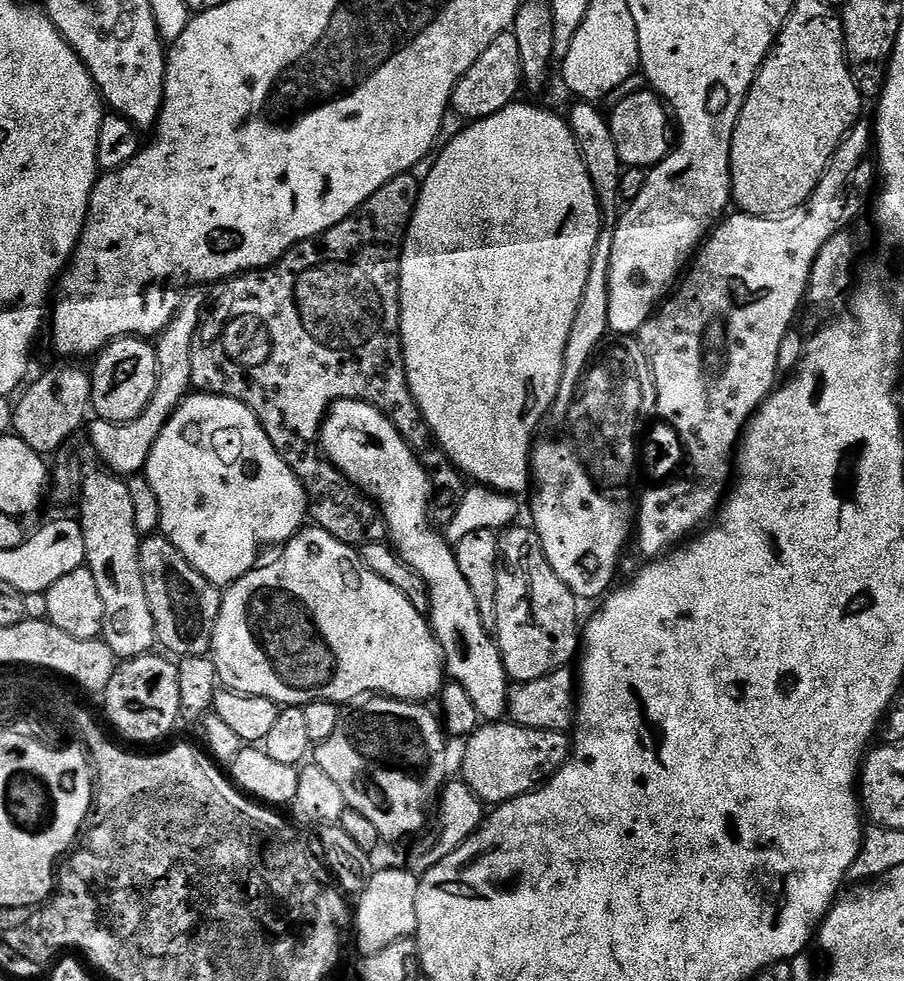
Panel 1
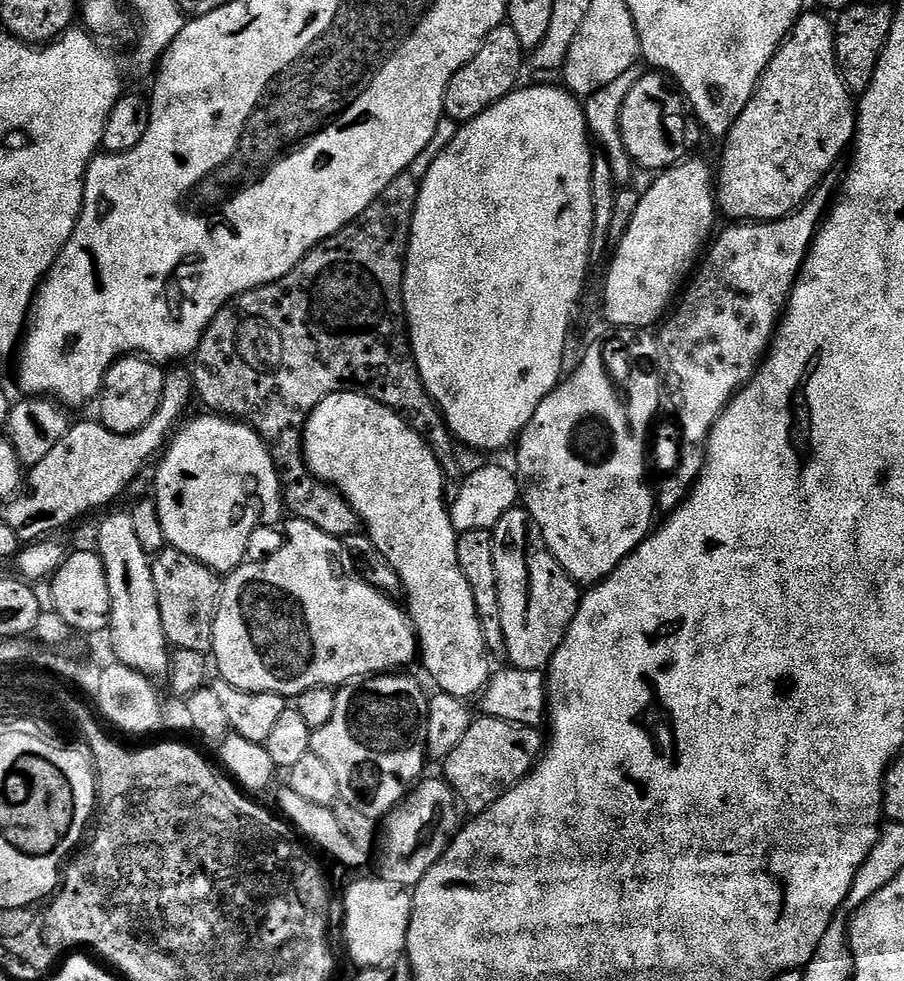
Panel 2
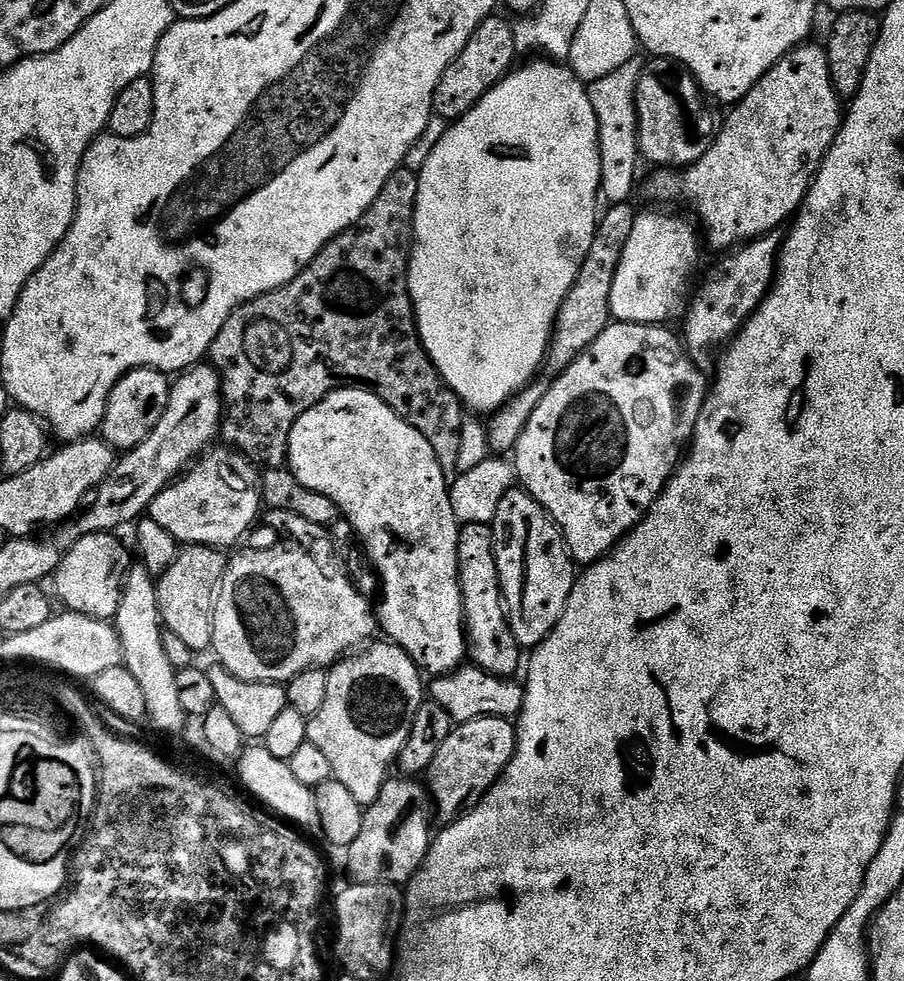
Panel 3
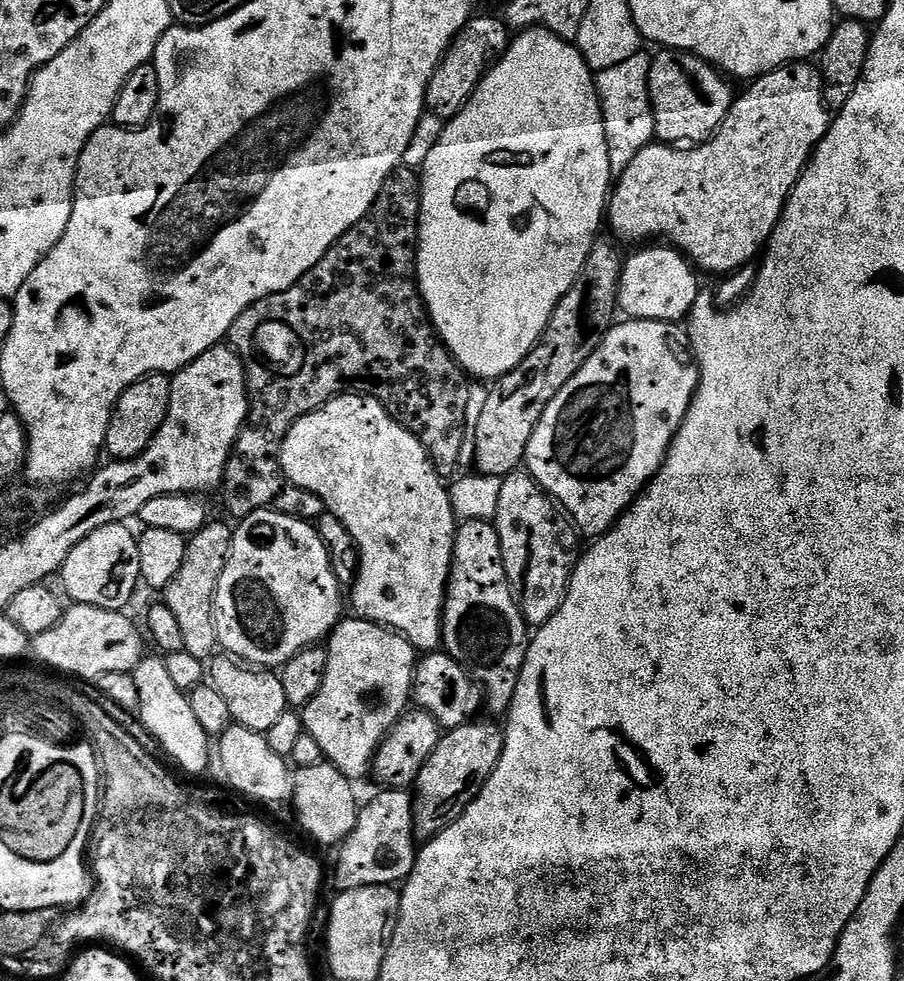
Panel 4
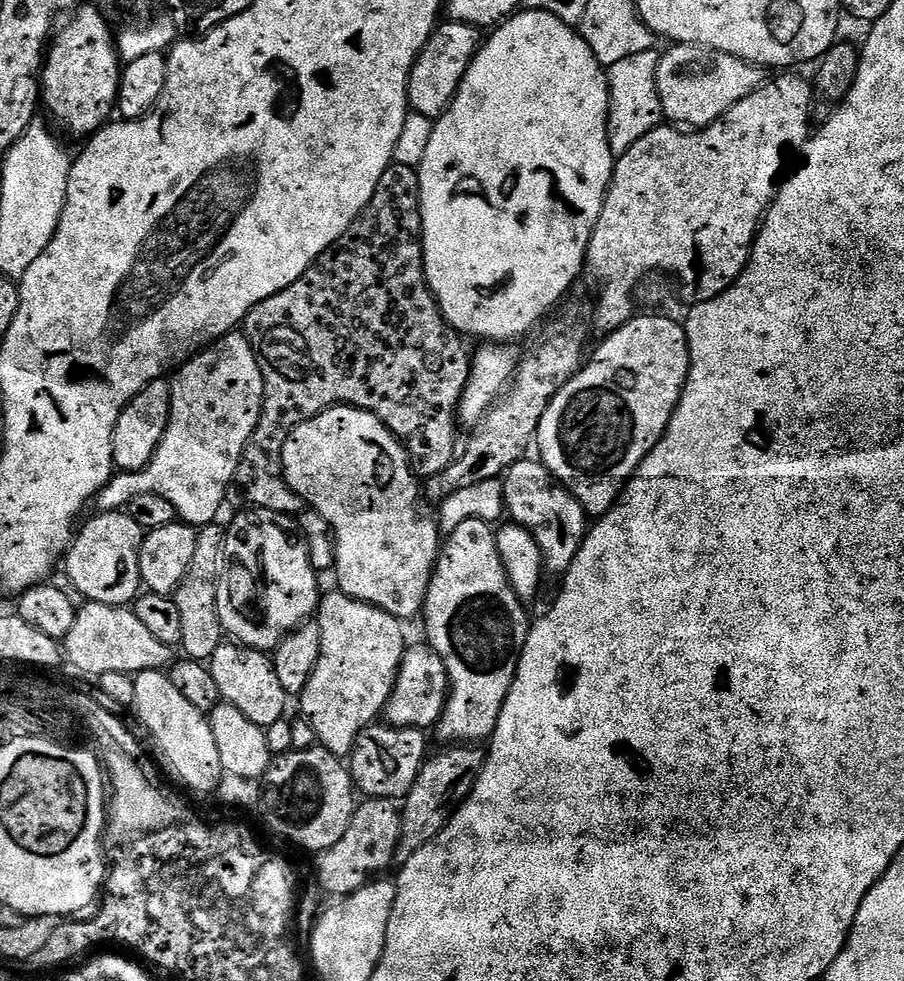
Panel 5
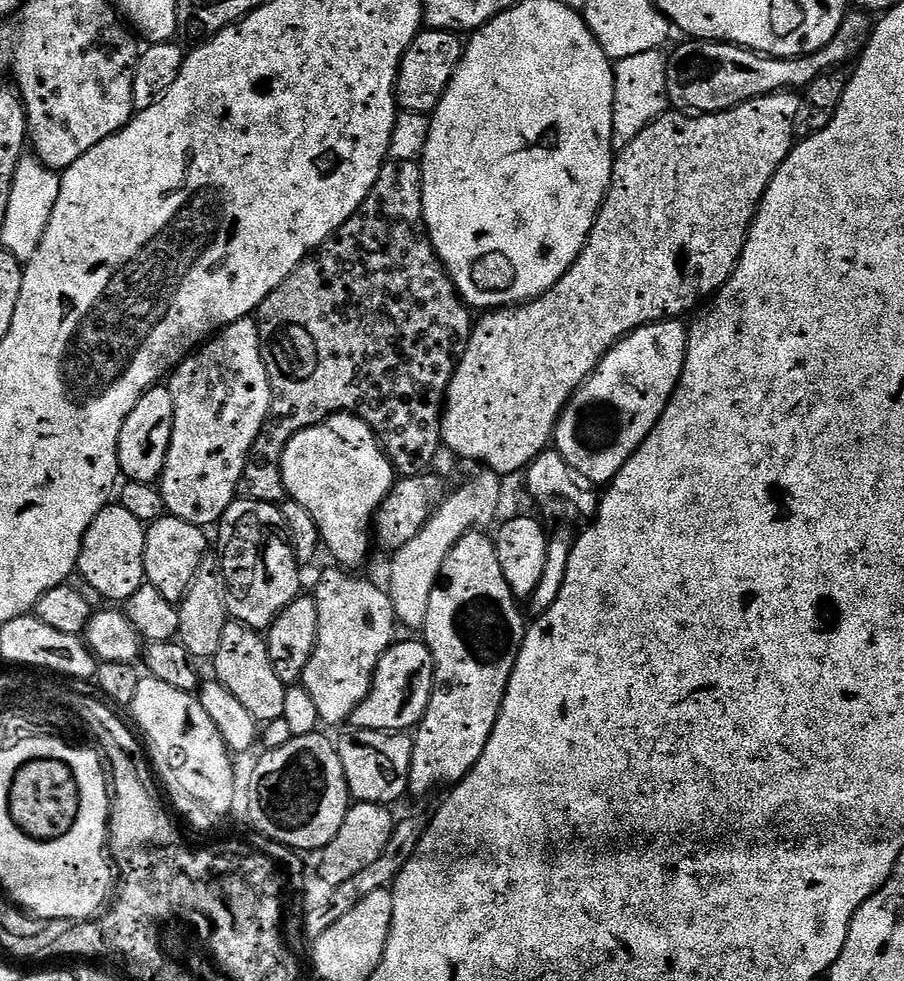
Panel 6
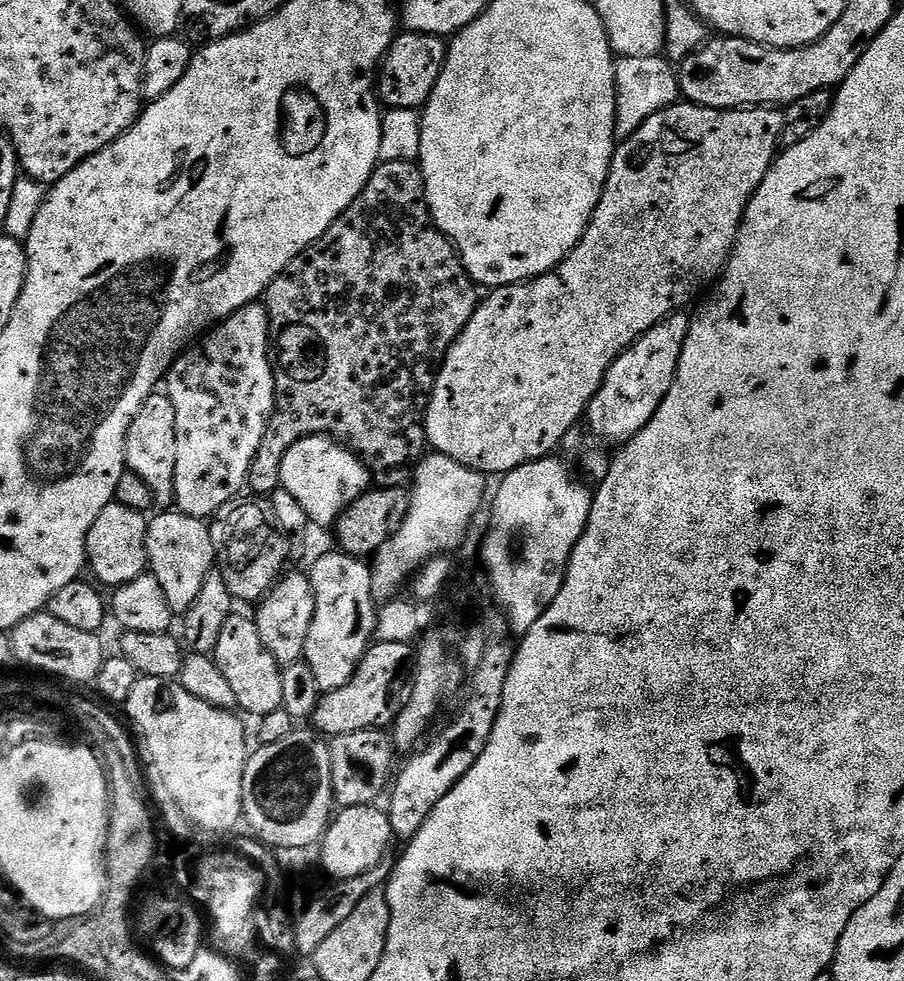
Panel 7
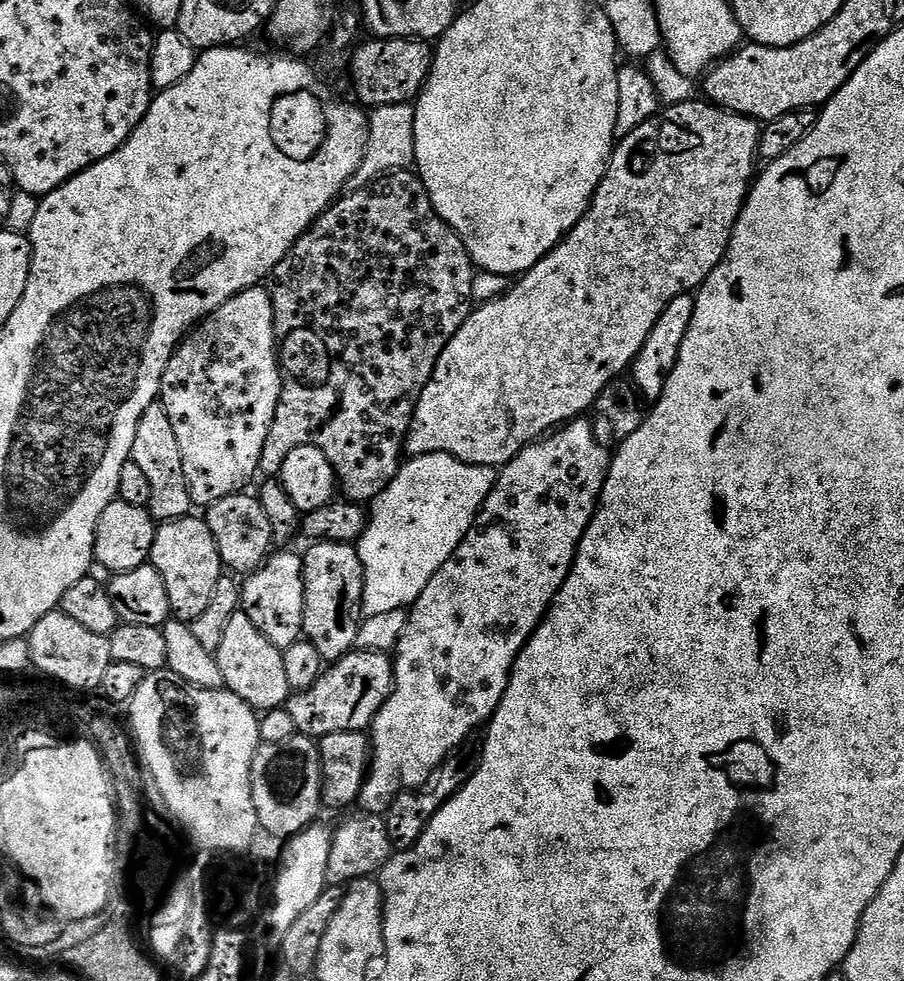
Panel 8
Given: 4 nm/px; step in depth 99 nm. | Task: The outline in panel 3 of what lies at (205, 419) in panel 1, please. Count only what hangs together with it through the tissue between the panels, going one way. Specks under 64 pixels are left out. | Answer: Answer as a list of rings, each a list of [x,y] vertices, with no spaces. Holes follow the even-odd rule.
[[[216,446],[157,494],[150,518],[158,522],[158,526],[170,530],[181,545],[201,544],[229,550],[235,549],[235,544],[251,530],[252,523],[260,516],[260,508],[260,473],[241,452],[227,446]]]

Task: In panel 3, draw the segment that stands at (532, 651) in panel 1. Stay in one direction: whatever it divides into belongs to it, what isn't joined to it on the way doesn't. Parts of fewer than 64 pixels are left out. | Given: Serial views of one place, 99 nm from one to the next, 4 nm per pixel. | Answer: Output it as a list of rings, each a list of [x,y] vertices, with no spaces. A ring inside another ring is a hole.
[[[513,486],[506,498],[498,502],[498,514],[494,514],[491,525],[494,534],[492,553],[500,571],[500,589],[504,595],[504,606],[508,609],[508,625],[521,649],[535,650],[551,634],[554,626],[558,626],[576,585],[578,565],[568,553],[564,535],[553,522],[552,515],[519,486]]]

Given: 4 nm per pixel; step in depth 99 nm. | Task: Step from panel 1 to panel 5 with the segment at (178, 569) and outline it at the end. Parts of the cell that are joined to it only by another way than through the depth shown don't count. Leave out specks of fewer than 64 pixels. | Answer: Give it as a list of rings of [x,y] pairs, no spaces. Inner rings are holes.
[[[219,523],[205,524],[196,533],[194,559],[190,561],[190,570],[177,586],[174,599],[182,617],[182,638],[179,647],[184,648],[183,655],[190,660],[211,661],[214,650],[225,643],[226,633],[218,618],[218,586],[224,573],[224,537],[225,529]]]

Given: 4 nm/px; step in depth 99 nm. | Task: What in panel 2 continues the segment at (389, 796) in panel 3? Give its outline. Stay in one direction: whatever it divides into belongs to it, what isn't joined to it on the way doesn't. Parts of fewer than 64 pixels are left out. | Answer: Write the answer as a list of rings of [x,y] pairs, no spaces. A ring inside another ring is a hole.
[[[421,779],[393,812],[383,817],[384,829],[381,832],[379,829],[378,832],[379,879],[398,882],[407,889],[419,884],[420,879],[434,867],[458,831],[458,823],[456,824],[458,801],[455,793],[449,787],[447,780],[428,779]]]

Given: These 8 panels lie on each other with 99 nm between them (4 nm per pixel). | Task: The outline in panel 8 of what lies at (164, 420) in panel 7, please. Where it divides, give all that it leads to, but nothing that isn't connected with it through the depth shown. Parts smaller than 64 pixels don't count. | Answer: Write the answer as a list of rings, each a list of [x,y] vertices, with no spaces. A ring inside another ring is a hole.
[[[157,402],[149,406],[146,414],[138,422],[138,430],[134,434],[131,460],[141,467],[150,482],[150,502],[148,511],[157,522],[183,520],[193,511],[190,498],[186,470],[182,466],[182,450],[178,450],[178,438],[174,435],[174,426],[170,422],[170,414],[166,414],[163,404]]]

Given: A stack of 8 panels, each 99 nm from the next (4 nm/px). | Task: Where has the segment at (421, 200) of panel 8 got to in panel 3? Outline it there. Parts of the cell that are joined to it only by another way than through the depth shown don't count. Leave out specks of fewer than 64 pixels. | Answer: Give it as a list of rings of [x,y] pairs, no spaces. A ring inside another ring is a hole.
[[[403,166],[397,168],[394,174],[390,174],[386,186],[382,186],[378,198],[374,198],[370,210],[366,210],[366,214],[362,214],[362,218],[358,218],[358,222],[354,222],[354,226],[350,226],[345,232],[334,237],[309,262],[308,267],[302,269],[289,284],[283,284],[281,288],[275,288],[272,292],[262,294],[257,300],[252,300],[250,303],[234,309],[230,318],[226,318],[226,326],[222,326],[222,330],[218,330],[218,338],[214,338],[210,364],[220,373],[220,395],[224,397],[224,414],[220,422],[219,435],[222,440],[224,436],[223,443],[227,447],[241,452],[260,473],[262,500],[273,512],[298,514],[298,518],[306,518],[306,522],[325,526],[336,523],[338,509],[334,506],[334,502],[330,502],[330,498],[325,496],[317,496],[314,492],[308,492],[298,482],[298,478],[294,478],[292,469],[288,467],[288,439],[294,422],[298,422],[298,418],[302,418],[302,414],[306,414],[306,410],[318,406],[318,402],[322,402],[322,398],[326,398],[331,392],[337,392],[340,388],[366,388],[373,392],[375,396],[382,398],[382,402],[386,402],[386,406],[394,409],[403,420],[410,422],[410,426],[417,428],[428,439],[430,446],[434,446],[434,450],[438,454],[438,462],[446,474],[455,473],[461,467],[460,451],[464,448],[463,432],[466,409],[454,394],[454,390],[450,390],[445,384],[444,379],[440,377],[440,372],[432,365],[431,358],[426,354],[424,344],[420,340],[420,332],[416,329],[416,312],[412,309],[412,296],[408,292],[408,259],[412,257],[413,242],[412,218],[418,198],[419,181],[419,175],[411,172],[409,168]]]

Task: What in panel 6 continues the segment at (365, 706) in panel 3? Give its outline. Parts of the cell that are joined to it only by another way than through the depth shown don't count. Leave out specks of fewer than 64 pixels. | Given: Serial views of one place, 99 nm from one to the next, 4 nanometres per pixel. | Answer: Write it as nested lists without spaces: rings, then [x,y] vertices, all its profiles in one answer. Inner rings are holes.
[[[331,567],[321,574],[320,581],[314,589],[318,606],[318,638],[314,646],[314,654],[310,662],[306,662],[306,670],[302,677],[302,687],[310,694],[310,699],[318,709],[320,723],[324,726],[327,724],[347,725],[351,721],[354,710],[363,702],[370,690],[374,670],[382,654],[386,654],[386,650],[391,648],[397,639],[396,628],[398,629],[392,599],[381,585],[379,588],[378,585],[356,576],[360,574],[353,574],[343,567]]]

